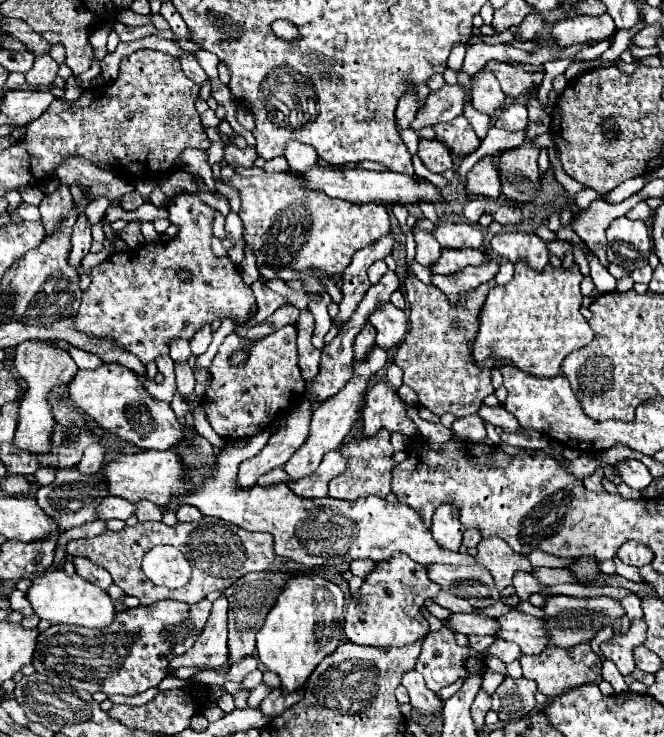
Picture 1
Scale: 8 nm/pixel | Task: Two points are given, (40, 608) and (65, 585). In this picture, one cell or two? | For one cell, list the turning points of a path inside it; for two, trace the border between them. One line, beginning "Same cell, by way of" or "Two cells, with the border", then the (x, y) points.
Same cell, by way of (58, 602)

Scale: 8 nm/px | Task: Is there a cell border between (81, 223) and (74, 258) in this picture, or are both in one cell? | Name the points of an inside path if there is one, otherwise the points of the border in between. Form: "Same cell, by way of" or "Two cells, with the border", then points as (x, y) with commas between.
Same cell, by way of (78, 241)

